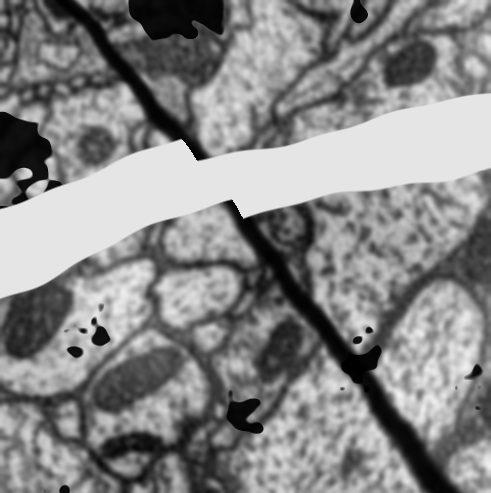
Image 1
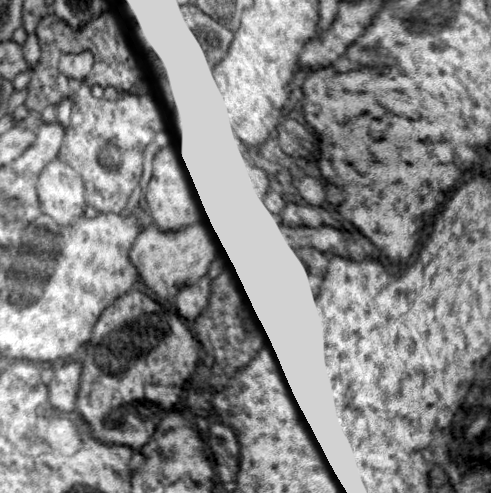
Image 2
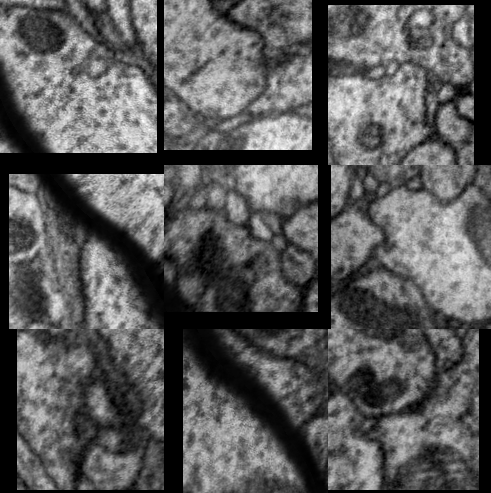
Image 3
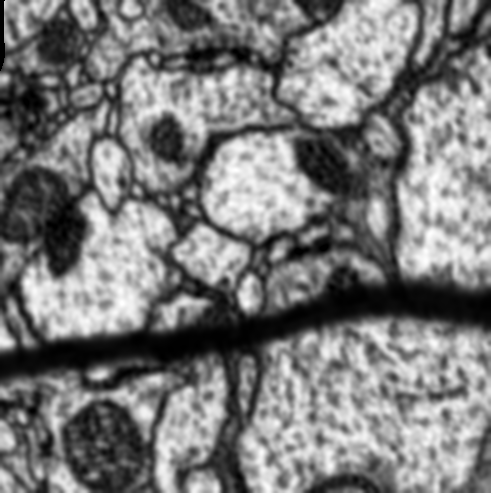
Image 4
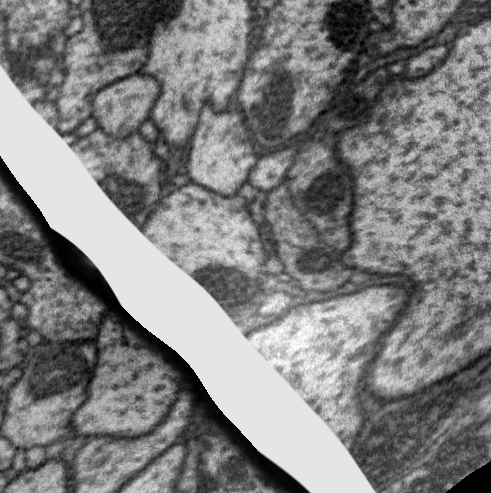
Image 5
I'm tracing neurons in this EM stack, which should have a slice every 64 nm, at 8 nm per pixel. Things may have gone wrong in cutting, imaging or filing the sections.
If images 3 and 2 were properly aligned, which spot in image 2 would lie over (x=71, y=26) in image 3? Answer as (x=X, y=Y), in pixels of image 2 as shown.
(x=393, y=18)

